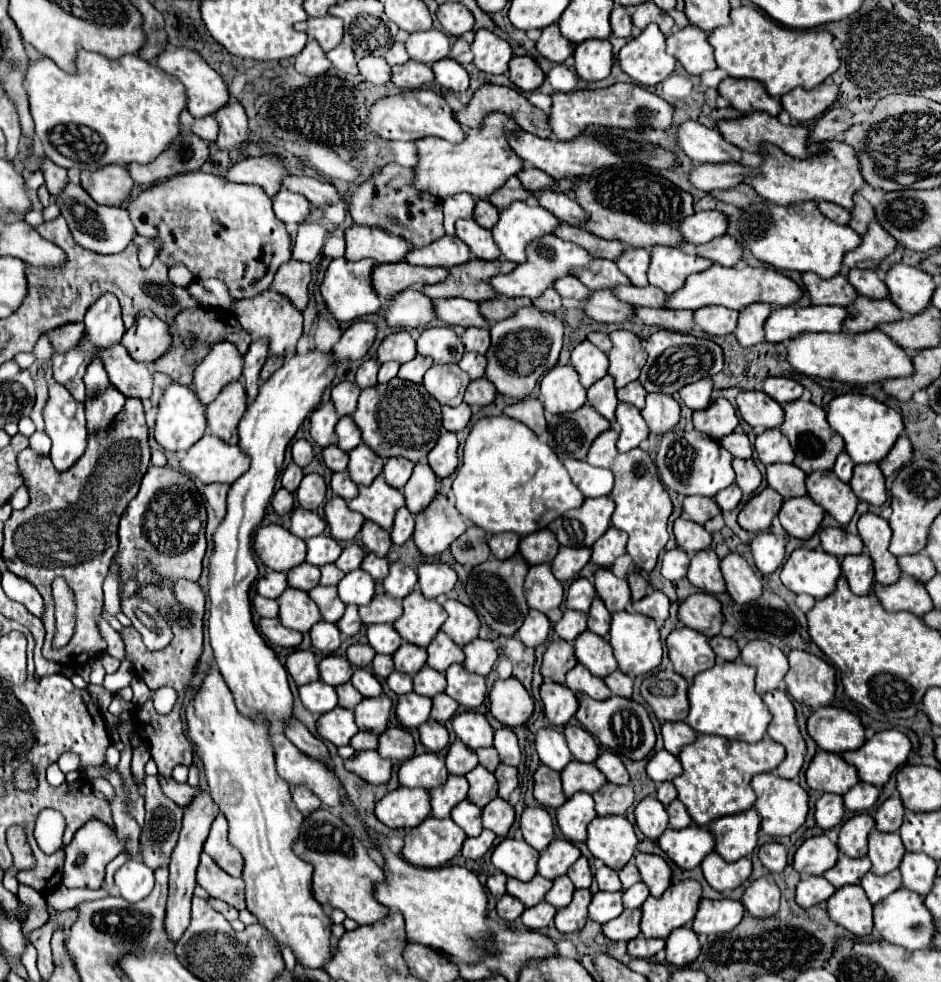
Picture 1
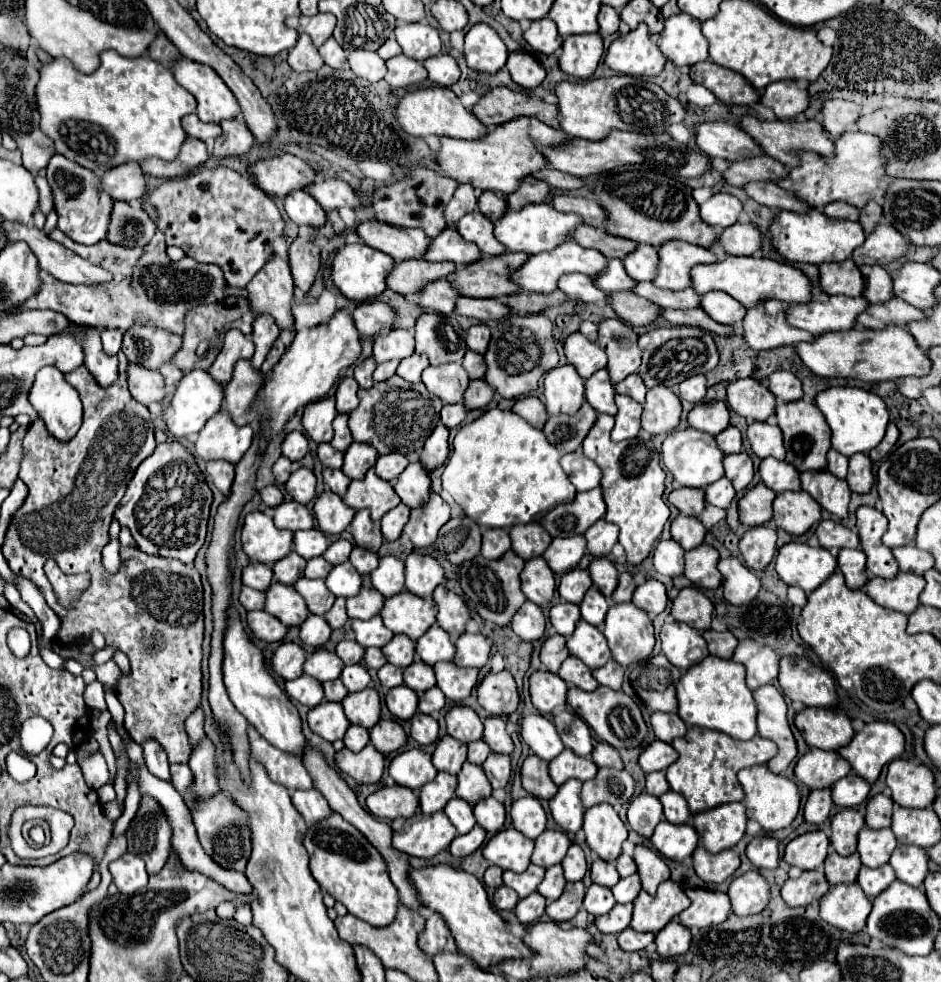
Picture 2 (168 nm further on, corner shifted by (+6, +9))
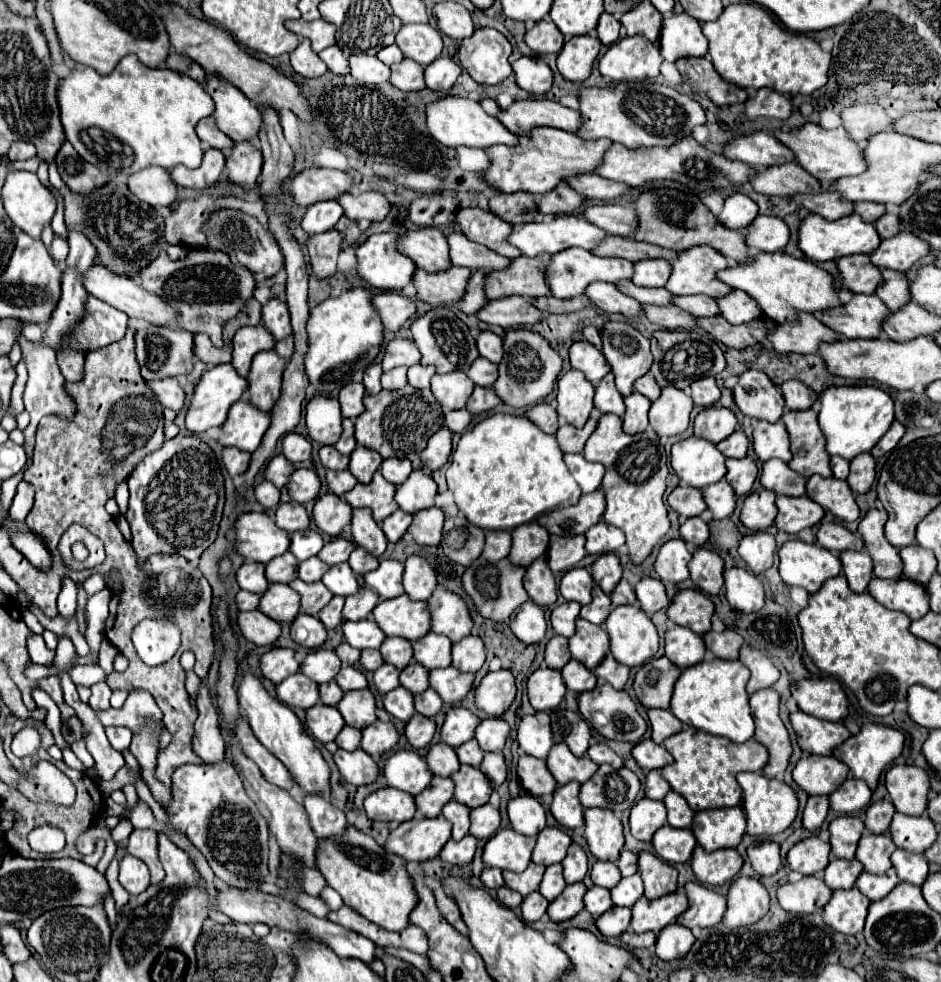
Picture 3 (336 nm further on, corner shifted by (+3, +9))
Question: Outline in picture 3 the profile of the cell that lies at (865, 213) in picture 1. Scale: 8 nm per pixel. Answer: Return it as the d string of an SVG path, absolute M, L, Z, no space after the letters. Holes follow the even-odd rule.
M884 213L884 215L880 217L880 221L874 221L874 227L876 227L876 231L878 231L878 235L880 235L882 239L894 237L894 235L900 231L898 217L896 217L896 223L894 223L894 215L890 215L890 213Z

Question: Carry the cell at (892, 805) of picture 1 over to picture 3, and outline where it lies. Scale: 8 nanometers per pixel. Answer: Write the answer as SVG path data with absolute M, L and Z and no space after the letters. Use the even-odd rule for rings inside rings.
M880 799L880 801L872 803L866 809L866 821L864 821L866 829L870 833L886 833L888 825L892 823L894 813L896 813L896 809L890 799Z

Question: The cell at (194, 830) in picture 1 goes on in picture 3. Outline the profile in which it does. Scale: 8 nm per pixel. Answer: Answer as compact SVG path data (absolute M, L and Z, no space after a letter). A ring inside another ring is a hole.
M202 681L196 705L198 705L200 715L196 719L196 735L192 739L192 749L206 765L220 763L220 761L224 761L226 743L224 743L222 733L220 733L218 711L210 699L206 681Z

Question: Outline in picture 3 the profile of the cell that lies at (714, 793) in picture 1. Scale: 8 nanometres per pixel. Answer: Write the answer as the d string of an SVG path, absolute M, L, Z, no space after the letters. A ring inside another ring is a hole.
M694 727L668 737L664 741L664 747L672 753L674 763L660 769L660 773L670 783L670 787L688 801L692 811L740 805L742 789L736 781L736 775L740 771L760 771L770 757L768 749L756 739L738 745L726 737L710 735Z

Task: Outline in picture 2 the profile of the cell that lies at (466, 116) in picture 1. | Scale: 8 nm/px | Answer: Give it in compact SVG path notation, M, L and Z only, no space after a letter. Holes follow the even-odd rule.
M493 87L489 93L481 97L481 101L473 107L475 117L487 127L503 125L515 117L535 117L549 127L559 127L559 109L557 105L549 105L539 97L529 97L525 93L515 93L507 87Z

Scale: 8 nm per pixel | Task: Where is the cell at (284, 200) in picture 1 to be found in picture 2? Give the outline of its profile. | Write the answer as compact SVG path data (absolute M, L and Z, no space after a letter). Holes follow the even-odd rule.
M295 191L287 195L283 201L285 201L285 211L295 225L309 225L317 229L325 223L325 211L307 191Z

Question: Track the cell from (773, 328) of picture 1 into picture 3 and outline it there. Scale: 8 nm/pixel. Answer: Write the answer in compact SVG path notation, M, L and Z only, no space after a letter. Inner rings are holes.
M872 293L854 295L850 303L814 313L814 317L844 339L874 339L880 337L880 325L888 313L890 309Z

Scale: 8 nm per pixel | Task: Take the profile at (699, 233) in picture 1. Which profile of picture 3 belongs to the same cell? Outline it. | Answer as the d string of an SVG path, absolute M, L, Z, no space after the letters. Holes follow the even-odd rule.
M734 193L726 197L718 221L728 229L744 229L754 221L756 215L758 215L756 203L742 193Z

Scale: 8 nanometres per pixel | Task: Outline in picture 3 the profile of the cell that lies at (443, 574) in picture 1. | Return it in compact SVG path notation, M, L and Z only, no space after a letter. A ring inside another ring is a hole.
M410 555L406 559L406 569L404 569L404 591L410 599L422 599L426 601L430 593L436 589L436 571L428 563L426 557L420 555Z

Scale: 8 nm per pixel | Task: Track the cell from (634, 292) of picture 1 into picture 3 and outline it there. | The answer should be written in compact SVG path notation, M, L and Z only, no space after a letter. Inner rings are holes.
M690 295L690 297L674 297L674 305L692 313L694 317L712 317L718 315L716 299L706 295Z

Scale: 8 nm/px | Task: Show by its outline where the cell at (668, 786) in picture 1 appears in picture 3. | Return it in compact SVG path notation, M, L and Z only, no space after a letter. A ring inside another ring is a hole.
M650 771L650 773L646 775L646 797L648 797L648 799L658 799L658 801L662 801L668 791L670 791L670 785L668 785L666 779L660 775L660 771Z

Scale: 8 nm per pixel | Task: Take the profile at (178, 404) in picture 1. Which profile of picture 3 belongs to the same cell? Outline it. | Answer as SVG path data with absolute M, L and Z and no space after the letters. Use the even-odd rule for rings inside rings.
M230 363L212 367L210 371L206 371L194 387L194 393L192 393L192 399L190 399L190 405L188 405L188 413L186 413L186 429L190 433L198 435L198 433L204 433L210 427L220 427L226 421L230 405L236 403L244 395L246 387L248 387L246 379L240 377Z

